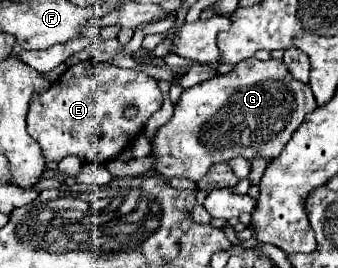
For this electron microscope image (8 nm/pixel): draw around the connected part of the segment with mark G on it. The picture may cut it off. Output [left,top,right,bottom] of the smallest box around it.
[151,57,317,181]

